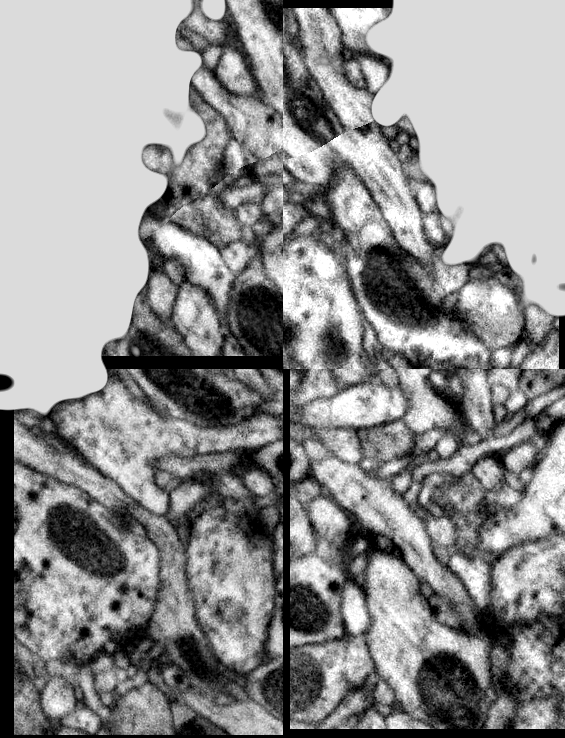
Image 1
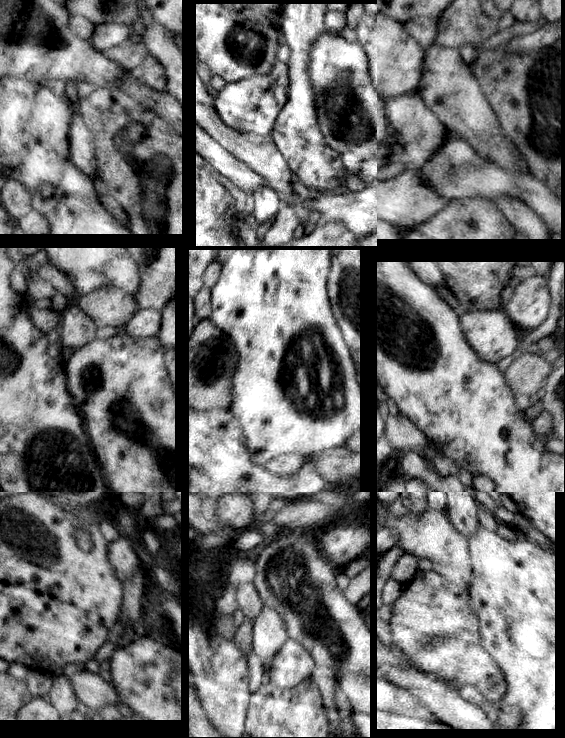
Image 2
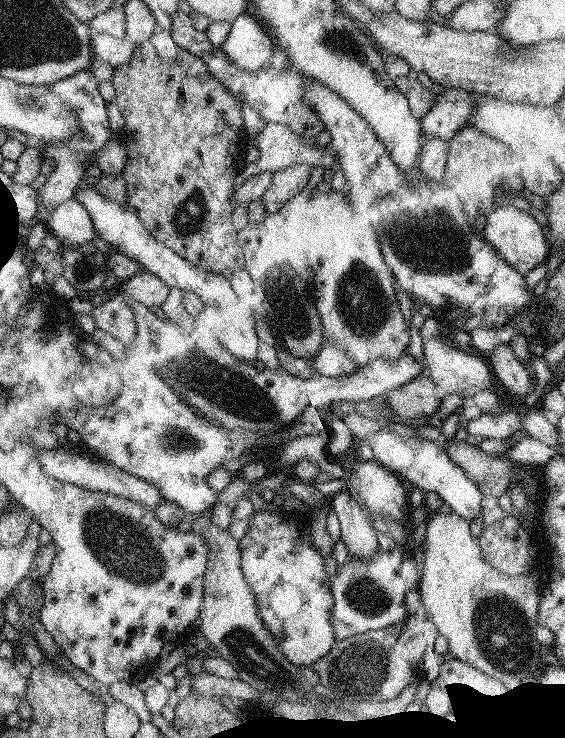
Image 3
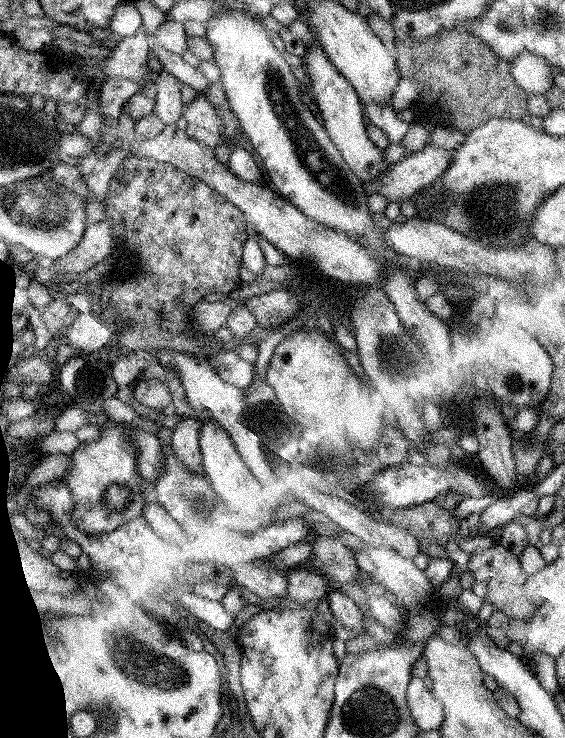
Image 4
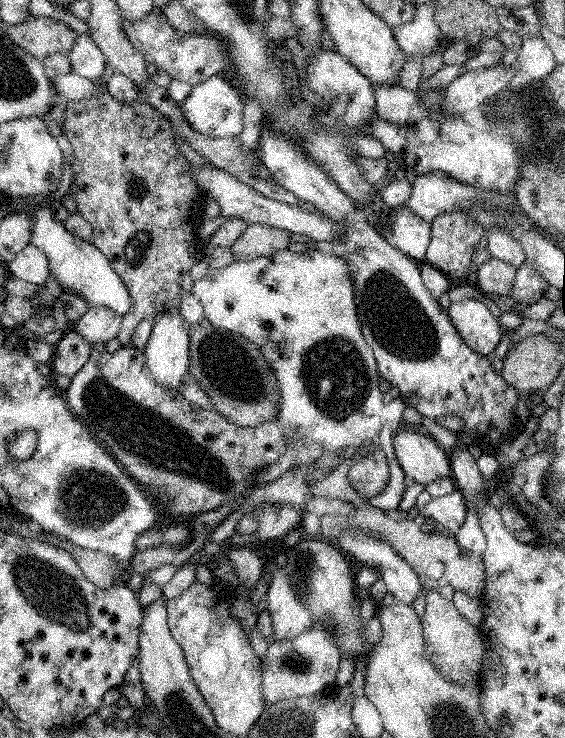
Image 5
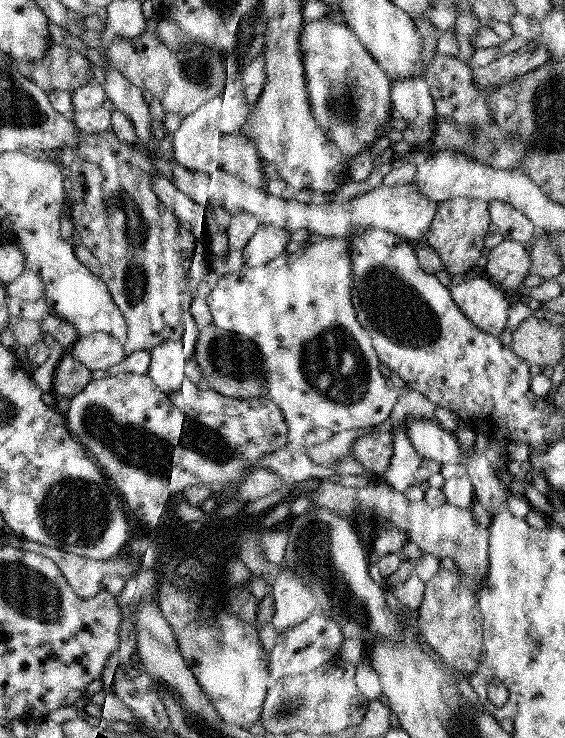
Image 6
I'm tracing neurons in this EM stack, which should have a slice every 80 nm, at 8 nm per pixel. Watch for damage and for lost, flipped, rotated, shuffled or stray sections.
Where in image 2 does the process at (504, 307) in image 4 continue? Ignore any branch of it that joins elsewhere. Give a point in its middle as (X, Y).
(529, 306)

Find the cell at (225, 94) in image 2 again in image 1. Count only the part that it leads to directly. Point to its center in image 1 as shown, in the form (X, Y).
(231, 71)

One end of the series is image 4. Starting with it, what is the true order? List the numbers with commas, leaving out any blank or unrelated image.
4, 1, 3, 5, 6, 2

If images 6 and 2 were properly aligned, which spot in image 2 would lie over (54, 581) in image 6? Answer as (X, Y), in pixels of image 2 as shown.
(57, 531)

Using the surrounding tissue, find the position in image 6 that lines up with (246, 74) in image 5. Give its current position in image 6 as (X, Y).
(246, 57)

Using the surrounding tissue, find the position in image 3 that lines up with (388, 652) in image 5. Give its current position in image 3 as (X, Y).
(444, 561)

